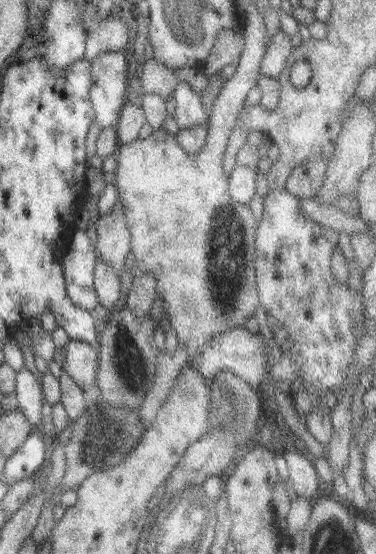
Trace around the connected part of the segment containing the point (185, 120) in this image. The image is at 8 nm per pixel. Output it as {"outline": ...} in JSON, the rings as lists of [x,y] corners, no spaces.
{"outline":[[[177,81],[172,91],[172,99],[175,106],[172,117],[179,129],[201,126],[207,121],[200,94],[194,91],[186,81]]]}

